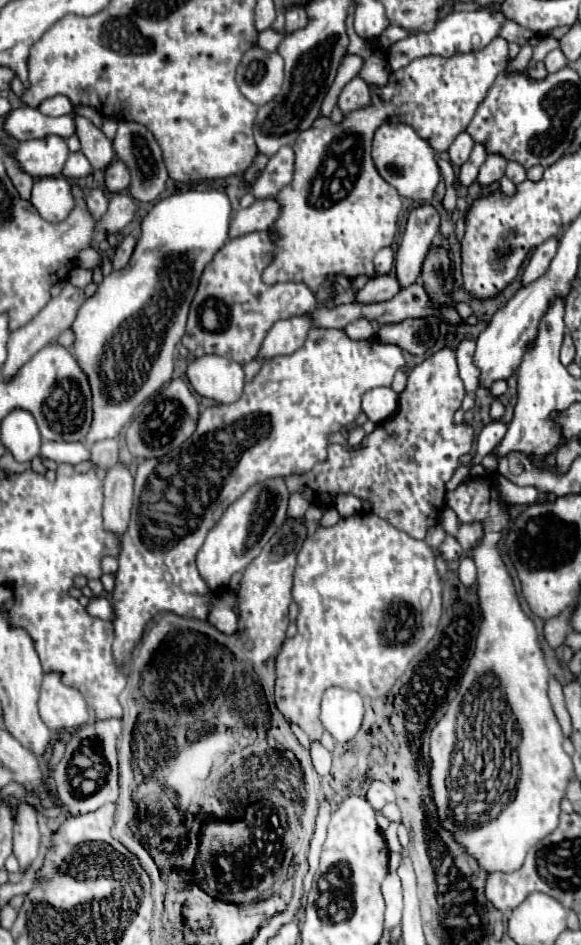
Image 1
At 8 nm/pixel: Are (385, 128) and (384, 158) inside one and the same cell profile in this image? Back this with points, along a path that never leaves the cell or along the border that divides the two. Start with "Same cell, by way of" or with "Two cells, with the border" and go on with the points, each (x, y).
Same cell, by way of (379, 136)

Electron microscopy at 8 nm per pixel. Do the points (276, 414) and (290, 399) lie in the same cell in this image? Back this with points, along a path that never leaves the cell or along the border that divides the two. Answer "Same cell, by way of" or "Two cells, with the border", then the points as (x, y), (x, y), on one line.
Same cell, by way of (285, 409)

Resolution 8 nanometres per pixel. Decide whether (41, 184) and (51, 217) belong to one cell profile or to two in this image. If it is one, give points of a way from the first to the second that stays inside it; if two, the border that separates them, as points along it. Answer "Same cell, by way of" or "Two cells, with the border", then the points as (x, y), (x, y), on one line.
Same cell, by way of (46, 201)

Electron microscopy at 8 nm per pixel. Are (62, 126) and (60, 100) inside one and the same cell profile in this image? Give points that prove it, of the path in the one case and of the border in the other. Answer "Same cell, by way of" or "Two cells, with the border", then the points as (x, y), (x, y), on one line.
Two cells, with the border (38, 108), (40, 110), (40, 113), (43, 113), (44, 115), (50, 117), (61, 117), (62, 115), (73, 114)

